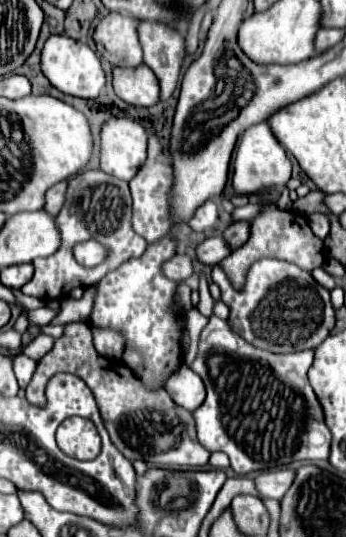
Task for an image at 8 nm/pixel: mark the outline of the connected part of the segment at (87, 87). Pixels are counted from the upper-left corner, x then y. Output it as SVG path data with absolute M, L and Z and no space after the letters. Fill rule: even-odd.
M64 34L50 36L46 40L44 50L42 50L42 72L54 88L58 88L64 94L78 96L78 98L98 98L106 84L106 74L102 70L102 64L96 52L88 44L68 38Z

